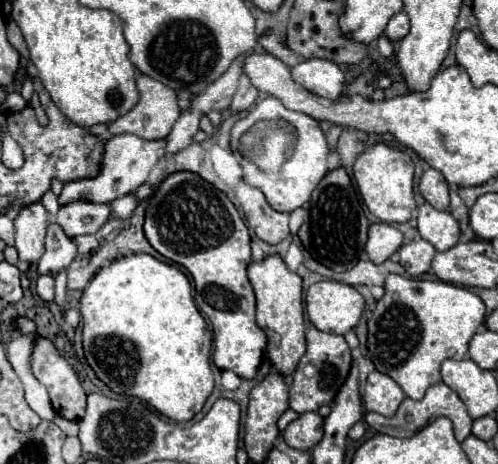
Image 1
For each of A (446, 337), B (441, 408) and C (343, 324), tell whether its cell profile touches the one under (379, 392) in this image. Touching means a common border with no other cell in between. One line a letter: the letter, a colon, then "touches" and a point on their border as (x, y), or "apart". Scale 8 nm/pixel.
A: touches (392, 379)
B: touches (386, 415)
C: apart

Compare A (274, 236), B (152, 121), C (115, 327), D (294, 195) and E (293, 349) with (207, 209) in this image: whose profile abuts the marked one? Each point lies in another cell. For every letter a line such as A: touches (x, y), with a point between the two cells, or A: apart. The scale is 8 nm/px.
A: touches (245, 222)
B: apart
C: touches (204, 318)
D: apart
E: touches (254, 309)

